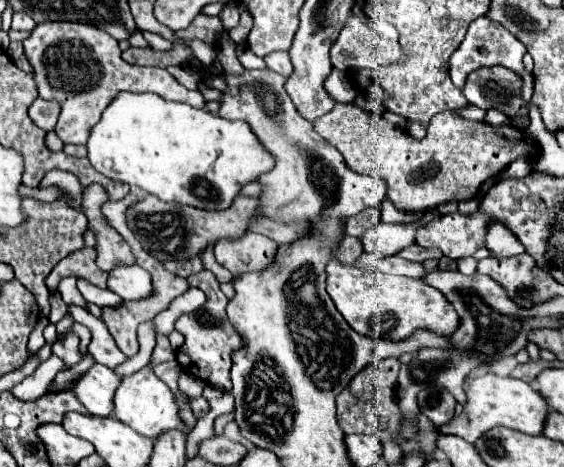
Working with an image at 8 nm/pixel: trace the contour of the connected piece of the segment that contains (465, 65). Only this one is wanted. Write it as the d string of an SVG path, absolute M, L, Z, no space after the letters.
M481 16L481 18L473 20L469 24L465 40L461 42L461 46L449 58L449 76L451 76L451 82L457 88L463 88L469 72L473 72L477 68L489 68L489 66L497 66L499 64L499 66L505 66L505 68L513 70L515 74L519 74L519 78L523 82L521 96L525 98L525 102L529 102L533 94L534 79L532 74L528 74L525 66L523 66L523 54L525 52L527 52L525 46L511 32L507 32L499 22L493 22L487 16Z

